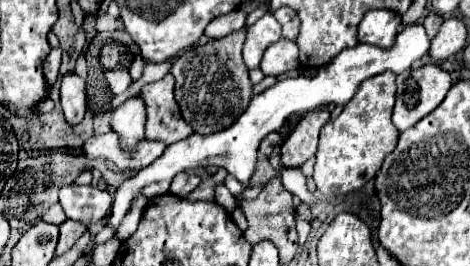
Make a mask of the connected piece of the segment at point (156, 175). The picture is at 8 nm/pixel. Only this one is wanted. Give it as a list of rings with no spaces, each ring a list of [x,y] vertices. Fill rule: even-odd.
[[[415,23],[415,25],[403,27],[395,37],[393,47],[389,47],[389,49],[381,49],[377,45],[357,45],[357,47],[351,47],[347,51],[341,51],[331,63],[321,67],[315,77],[303,77],[301,75],[297,79],[285,79],[285,81],[275,83],[273,87],[269,87],[261,95],[255,95],[251,99],[249,107],[245,109],[245,113],[231,127],[227,127],[225,131],[217,131],[213,135],[193,133],[191,137],[169,145],[167,151],[155,163],[143,167],[137,175],[127,179],[119,187],[119,191],[115,193],[113,209],[111,209],[111,215],[107,217],[107,223],[111,223],[117,229],[119,223],[123,221],[123,217],[127,215],[127,209],[131,207],[131,201],[139,193],[145,193],[147,199],[167,193],[169,185],[171,185],[171,179],[179,171],[191,171],[191,169],[199,169],[199,167],[207,167],[207,165],[219,165],[219,167],[227,169],[245,189],[251,189],[253,187],[251,177],[253,177],[255,165],[257,165],[255,163],[255,153],[259,149],[259,143],[267,133],[279,131],[285,125],[287,117],[291,117],[295,113],[303,115],[311,109],[331,105],[331,103],[345,105],[357,93],[357,87],[365,79],[369,79],[373,75],[379,75],[383,71],[403,73],[415,61],[419,61],[428,52],[429,47],[430,40],[425,28],[421,23]]]

